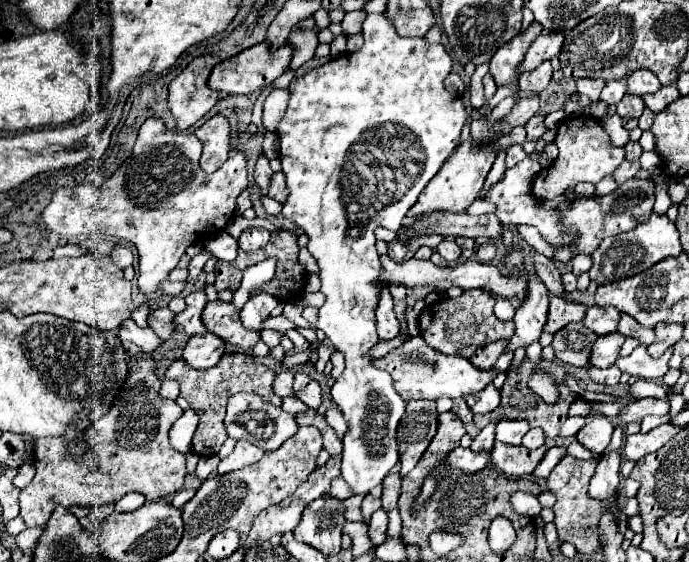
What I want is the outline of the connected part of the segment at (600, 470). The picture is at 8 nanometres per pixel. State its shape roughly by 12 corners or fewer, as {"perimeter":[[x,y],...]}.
{"perimeter":[[621,449],[603,453],[589,495],[609,499],[621,477]]}

